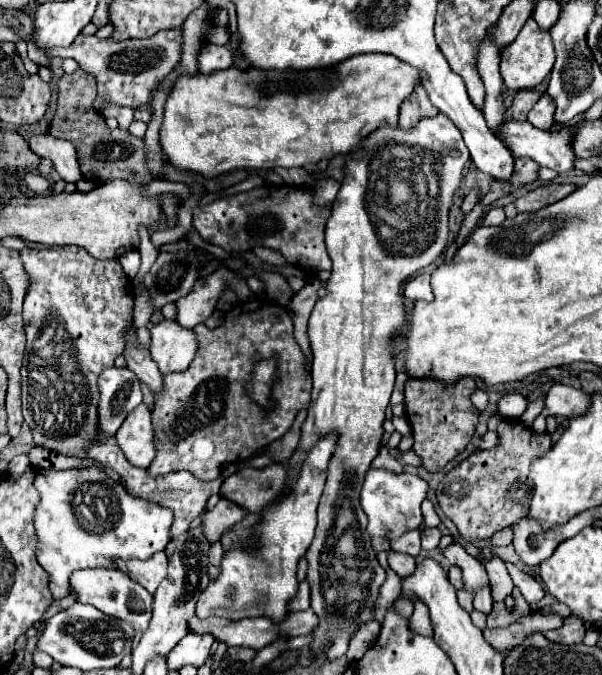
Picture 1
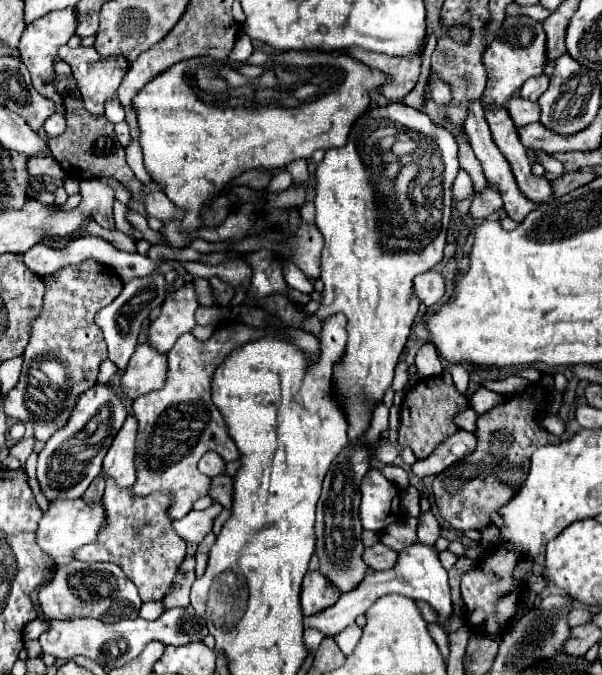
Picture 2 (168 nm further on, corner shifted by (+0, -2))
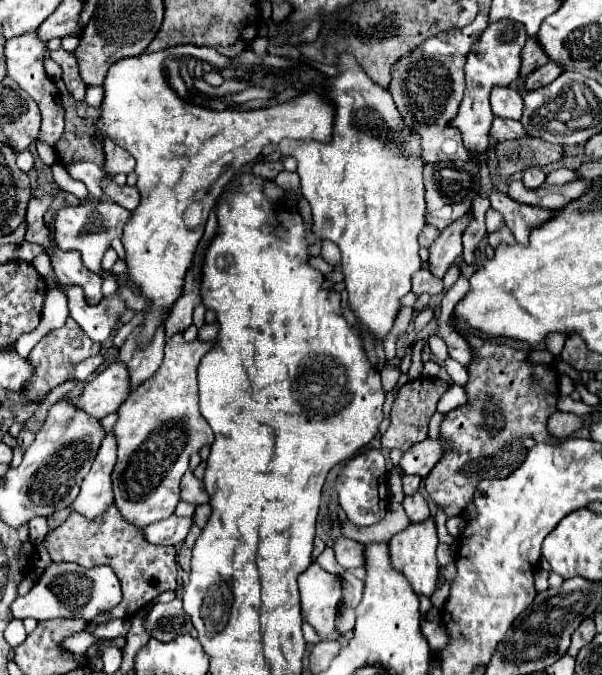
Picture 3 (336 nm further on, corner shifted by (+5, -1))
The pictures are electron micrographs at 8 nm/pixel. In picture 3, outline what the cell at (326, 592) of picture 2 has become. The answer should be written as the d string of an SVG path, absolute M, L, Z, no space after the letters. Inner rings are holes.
M316 562L298 576L300 598L302 598L302 618L316 628L322 638L338 640L334 618L340 604L340 576L324 572Z

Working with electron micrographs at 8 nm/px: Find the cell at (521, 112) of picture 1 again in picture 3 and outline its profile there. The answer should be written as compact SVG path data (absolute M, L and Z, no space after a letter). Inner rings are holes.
M548 62L546 66L530 72L524 80L524 92L532 92L532 90L538 90L542 86L548 86L550 82L554 82L558 78L558 74L562 72L564 68L554 64L554 62Z

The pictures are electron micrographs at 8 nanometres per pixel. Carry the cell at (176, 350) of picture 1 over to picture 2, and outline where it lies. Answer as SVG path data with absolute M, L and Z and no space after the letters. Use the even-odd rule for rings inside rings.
M139 343L127 369L121 373L119 391L127 399L161 389L167 375L167 355L159 355L147 343Z

